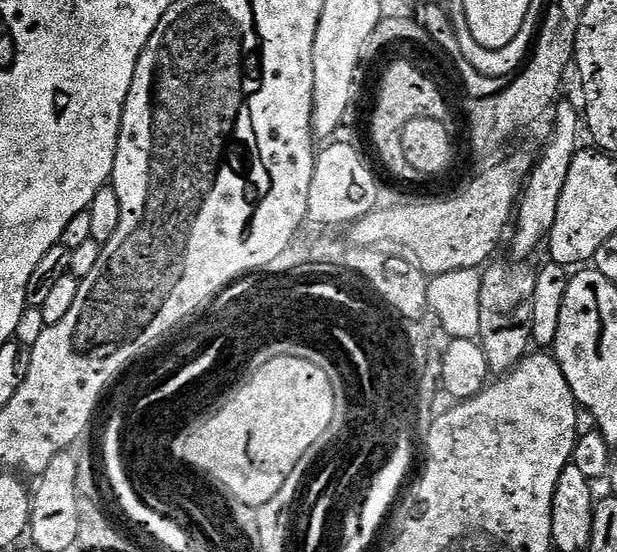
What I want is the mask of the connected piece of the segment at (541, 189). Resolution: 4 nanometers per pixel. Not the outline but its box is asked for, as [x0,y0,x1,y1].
[512,104,582,257]

